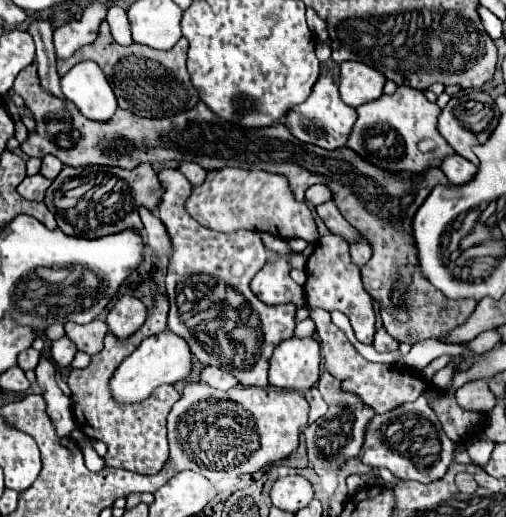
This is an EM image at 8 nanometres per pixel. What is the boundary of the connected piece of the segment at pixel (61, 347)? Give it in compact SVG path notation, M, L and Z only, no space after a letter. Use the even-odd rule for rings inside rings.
M58 338L54 344L52 344L52 348L50 348L50 358L52 358L52 362L56 364L56 366L70 366L70 362L72 362L72 358L74 358L74 354L78 352L78 348L76 348L76 344L70 340L70 338Z

